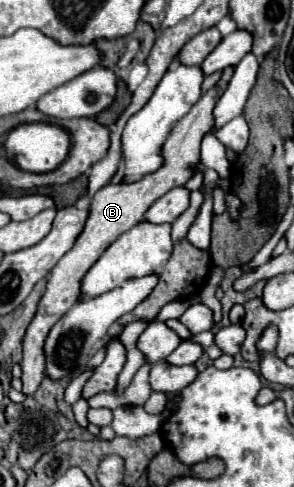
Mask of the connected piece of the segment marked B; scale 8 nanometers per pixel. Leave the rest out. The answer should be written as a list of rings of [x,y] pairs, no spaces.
[[[224,68],[222,78],[216,82],[216,86],[210,88],[206,92],[206,96],[202,96],[192,106],[188,116],[184,116],[184,120],[180,120],[180,124],[176,124],[176,128],[172,128],[172,136],[168,138],[168,144],[164,144],[164,168],[156,170],[152,176],[144,176],[144,180],[140,180],[140,184],[106,184],[92,198],[84,230],[78,234],[72,250],[66,252],[60,258],[60,262],[52,268],[48,284],[46,284],[46,292],[38,302],[36,316],[30,322],[30,326],[26,328],[26,334],[22,340],[24,356],[20,362],[20,366],[22,366],[22,392],[26,396],[32,396],[38,390],[40,382],[44,380],[44,348],[42,348],[44,340],[46,340],[50,328],[80,300],[80,284],[82,284],[84,274],[92,268],[92,264],[104,254],[104,250],[120,234],[124,234],[126,230],[130,230],[132,226],[136,226],[144,218],[144,212],[160,196],[164,196],[172,188],[184,186],[188,182],[188,178],[192,176],[192,172],[188,172],[188,164],[196,164],[196,160],[200,160],[202,136],[212,130],[212,108],[214,108],[216,100],[220,98],[220,92],[224,92],[224,88],[228,86],[230,78],[232,78],[232,68]]]

